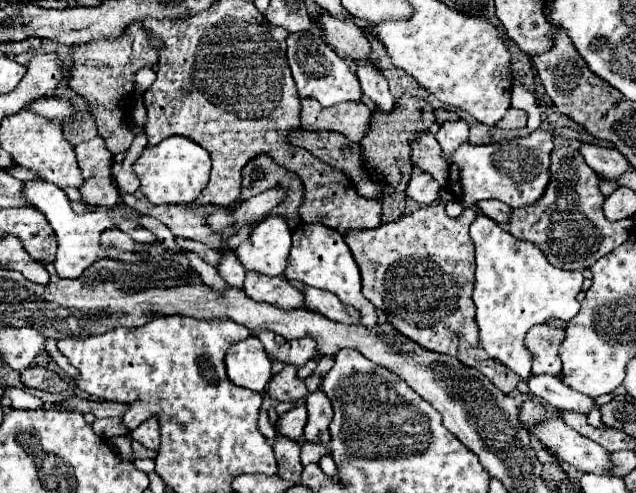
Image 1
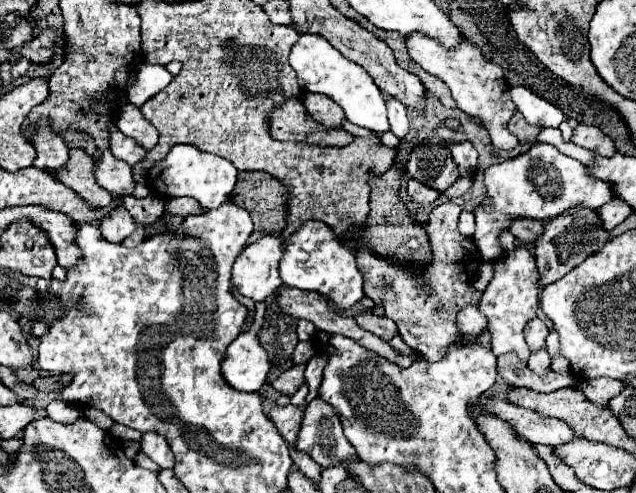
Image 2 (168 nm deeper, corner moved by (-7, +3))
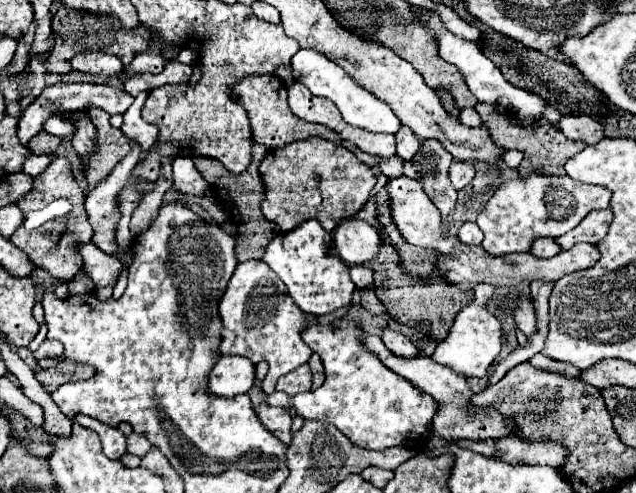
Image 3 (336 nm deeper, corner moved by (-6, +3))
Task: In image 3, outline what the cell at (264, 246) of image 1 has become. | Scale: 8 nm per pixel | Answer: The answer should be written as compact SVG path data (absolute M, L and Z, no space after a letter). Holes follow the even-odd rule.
M248 259L246 263L238 263L224 297L218 305L220 319L224 323L222 329L222 355L244 355L254 365L262 359L268 361L270 369L262 381L264 393L274 393L274 385L278 377L290 373L292 369L308 363L312 351L302 343L302 327L306 325L306 313L298 311L298 305L286 293L286 285L262 263L262 259Z

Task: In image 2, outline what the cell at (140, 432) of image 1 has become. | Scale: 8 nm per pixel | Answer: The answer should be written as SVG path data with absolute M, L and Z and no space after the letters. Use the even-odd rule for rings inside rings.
M145 433L143 441L141 441L141 451L149 459L153 459L161 469L173 469L173 465L175 465L175 457L173 457L171 449L167 447L167 441L161 435Z

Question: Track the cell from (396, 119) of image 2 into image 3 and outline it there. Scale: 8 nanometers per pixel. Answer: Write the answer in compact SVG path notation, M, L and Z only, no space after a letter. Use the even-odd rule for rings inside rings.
M400 127L400 129L398 129L398 133L396 133L396 143L398 143L398 149L396 149L398 157L402 157L402 159L406 159L406 161L410 161L410 159L414 157L414 153L418 151L418 147L420 147L416 135L410 133L408 127Z

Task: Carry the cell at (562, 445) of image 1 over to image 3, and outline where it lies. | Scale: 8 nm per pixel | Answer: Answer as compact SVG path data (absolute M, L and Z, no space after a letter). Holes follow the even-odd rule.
M362 333L362 345L366 349L370 349L388 369L392 369L394 373L406 377L408 381L412 381L414 385L418 385L420 389L424 389L426 393L430 393L440 409L432 419L434 425L434 433L436 439L430 439L426 445L426 455L442 455L446 453L442 449L444 441L452 441L452 439L500 439L500 437L512 437L514 431L510 431L510 427L506 427L506 419L502 419L502 415L498 415L498 411L494 411L494 407L486 407L486 411L478 411L478 407L474 407L470 403L472 399L472 389L468 387L466 379L462 375L456 375L452 369L434 363L430 357L418 357L418 359L398 359L398 355L390 355L390 351L386 351L386 345L382 343L382 339L378 335L370 335L370 333Z

